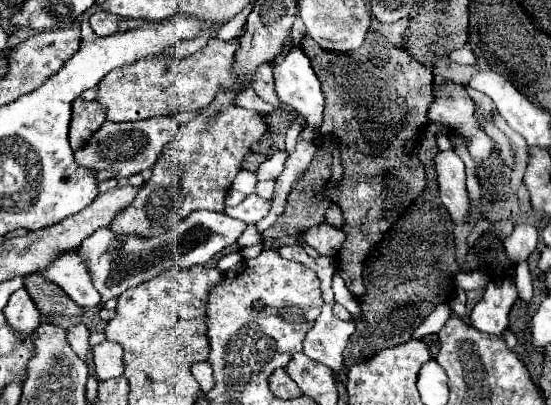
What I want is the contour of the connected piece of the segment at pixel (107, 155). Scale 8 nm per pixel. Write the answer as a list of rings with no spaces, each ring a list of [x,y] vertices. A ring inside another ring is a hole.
[[[173,116],[123,122],[123,124],[105,120],[101,130],[97,130],[83,148],[75,150],[75,164],[89,168],[95,174],[97,182],[111,178],[129,178],[133,174],[153,168],[163,146],[169,144],[175,134],[177,134],[177,122]]]

